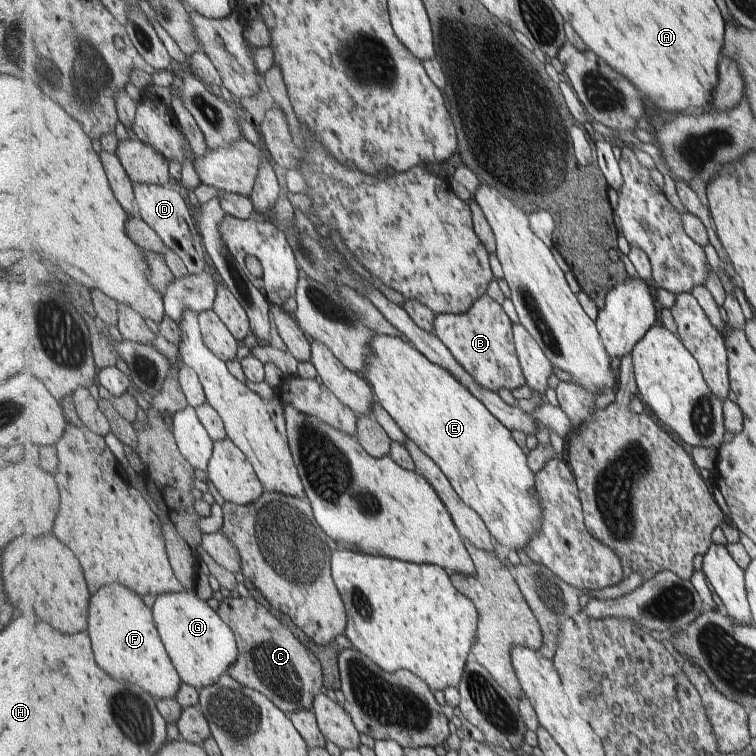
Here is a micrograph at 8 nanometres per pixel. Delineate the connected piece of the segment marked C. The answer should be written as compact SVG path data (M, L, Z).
M247 595L223 598L219 616L234 629L238 640L238 659L229 673L242 685L262 692L288 715L314 707L316 696L323 692L323 672L319 658L307 648L290 628L275 618L261 602Z

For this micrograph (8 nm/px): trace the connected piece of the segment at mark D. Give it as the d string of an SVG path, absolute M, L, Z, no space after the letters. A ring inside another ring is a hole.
M134 182L134 191L136 194L137 208L139 216L163 239L163 242L171 250L175 250L183 262L187 264L187 268L191 270L193 275L200 275L207 271L207 254L205 254L205 244L197 220L193 220L191 211L185 198L183 191L176 185L167 187L161 185L139 184Z

